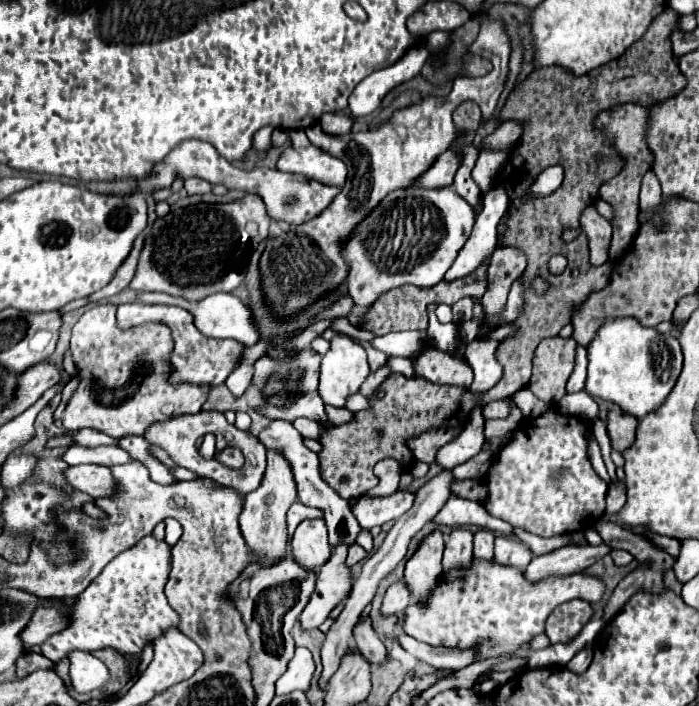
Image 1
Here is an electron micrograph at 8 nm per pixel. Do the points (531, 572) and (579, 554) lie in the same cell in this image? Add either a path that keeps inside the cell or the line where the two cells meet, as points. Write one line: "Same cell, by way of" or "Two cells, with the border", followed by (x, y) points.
Same cell, by way of (561, 565)

